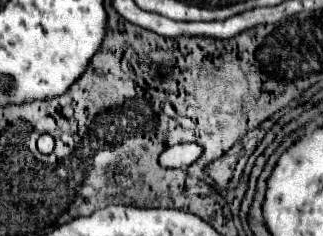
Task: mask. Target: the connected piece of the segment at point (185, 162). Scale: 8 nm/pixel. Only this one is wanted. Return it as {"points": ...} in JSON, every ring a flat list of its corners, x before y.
{"points":[[180,143,174,147,168,147,160,153,158,161,164,169,188,169,202,153,202,147,196,143]]}

